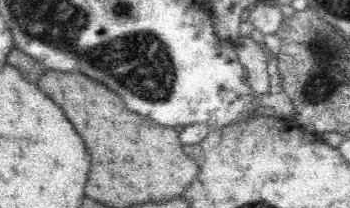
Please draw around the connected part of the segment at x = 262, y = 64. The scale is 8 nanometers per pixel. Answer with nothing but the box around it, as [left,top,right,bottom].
[234,36,271,94]

